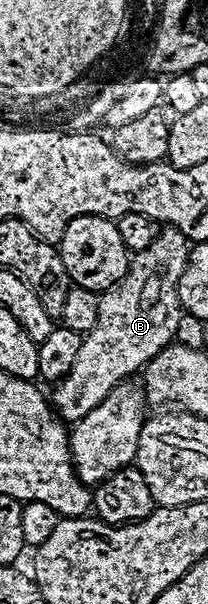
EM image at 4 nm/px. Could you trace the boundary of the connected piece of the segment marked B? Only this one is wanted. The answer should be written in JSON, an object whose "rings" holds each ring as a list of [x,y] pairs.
{"rings":[[[165,225],[147,245],[147,249],[136,252],[129,260],[127,273],[119,280],[114,287],[107,291],[100,292],[99,317],[95,321],[95,329],[84,332],[79,354],[75,357],[75,365],[62,377],[56,380],[57,387],[51,394],[51,403],[56,414],[66,424],[72,425],[81,419],[95,405],[115,389],[115,385],[126,382],[135,371],[140,372],[146,363],[150,363],[164,347],[170,346],[176,340],[176,330],[179,326],[179,319],[183,314],[181,302],[179,301],[179,277],[183,277],[183,269],[189,260],[190,242],[179,229]]]}

